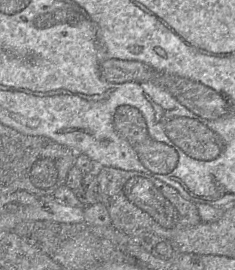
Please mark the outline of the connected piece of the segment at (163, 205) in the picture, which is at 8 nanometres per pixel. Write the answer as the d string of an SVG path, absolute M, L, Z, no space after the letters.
M96 167L96 169L99 184L100 202L106 206L111 218L112 226L118 229L119 231L127 234L128 236L136 237L137 234L142 232L152 232L154 234L162 236L165 239L171 240L180 230L186 227L195 226L201 222L201 218L197 210L197 204L190 200L185 199L176 189L162 182L161 180L158 180L141 171L123 170L115 167Z

